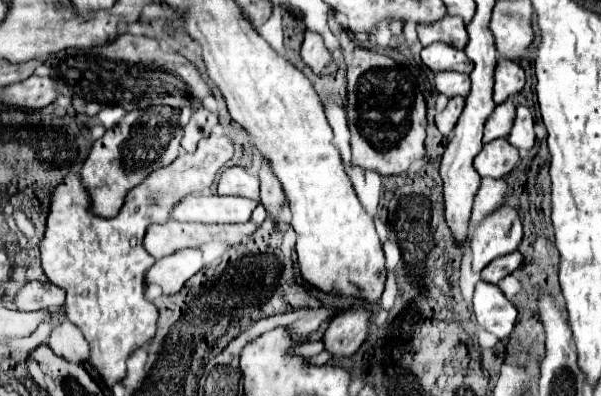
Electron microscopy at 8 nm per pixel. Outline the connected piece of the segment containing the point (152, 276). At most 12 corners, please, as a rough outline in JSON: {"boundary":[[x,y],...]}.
{"boundary":[[201,249],[155,261],[145,283],[177,293],[203,267]]}

